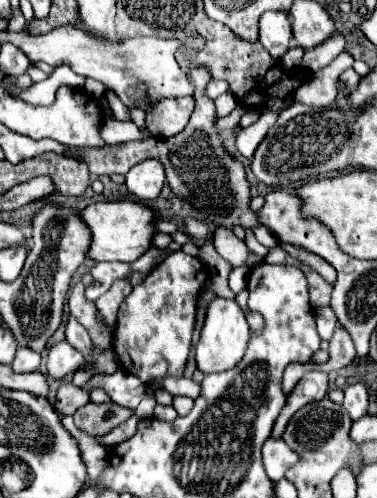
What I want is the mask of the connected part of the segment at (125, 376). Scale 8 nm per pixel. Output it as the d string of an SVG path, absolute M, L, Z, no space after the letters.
M122 368L112 376L92 376L92 380L82 388L90 390L92 386L102 386L116 404L124 404L126 408L136 408L146 394L146 384L130 372L124 372Z

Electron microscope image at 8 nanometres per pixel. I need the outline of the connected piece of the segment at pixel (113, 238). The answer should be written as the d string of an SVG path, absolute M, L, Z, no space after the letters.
M118 200L118 202L96 202L80 212L82 220L92 230L92 248L88 250L88 258L102 260L118 260L118 262L134 262L146 250L152 248L152 238L158 232L154 222L158 220L156 212L140 202Z

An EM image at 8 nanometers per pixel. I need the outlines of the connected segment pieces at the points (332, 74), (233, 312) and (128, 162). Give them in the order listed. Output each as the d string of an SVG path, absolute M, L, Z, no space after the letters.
M346 50L340 52L326 68L322 68L314 76L310 76L310 80L306 80L294 92L294 100L302 102L302 104L310 104L310 106L330 106L330 104L334 104L336 96L338 96L336 78L344 70L348 70L352 66L352 62L354 62L354 58Z
M214 298L208 304L208 312L204 318L204 326L200 332L200 340L196 344L196 364L204 374L214 374L214 372L224 372L234 368L240 358L246 352L250 328L244 318L242 308L236 304L236 300L226 300L226 298Z
M192 64L190 66L190 80L194 84L194 100L196 100L196 110L192 112L192 120L184 128L184 132L160 140L160 138L148 138L144 142L126 142L126 144L116 144L114 148L102 148L102 150L74 150L76 154L82 156L91 174L97 176L110 176L110 174L127 174L128 170L138 164L144 158L158 158L162 160L166 168L166 180L172 188L172 192L192 204L206 222L214 226L222 226L232 230L234 226L242 228L256 228L260 226L258 214L250 210L250 184L246 180L246 172L242 162L238 162L234 156L226 152L222 146L220 134L216 130L216 106L214 100L206 96L206 86L212 80L212 74L206 66Z

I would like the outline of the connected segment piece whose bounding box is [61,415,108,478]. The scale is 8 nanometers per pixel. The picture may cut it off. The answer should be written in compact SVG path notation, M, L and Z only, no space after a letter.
M62 416L61 422L69 432L72 432L72 436L76 436L76 440L80 444L80 450L84 450L84 462L88 466L88 476L98 478L102 474L104 466L108 466L108 452L100 446L96 436L80 430L75 425L73 416Z

